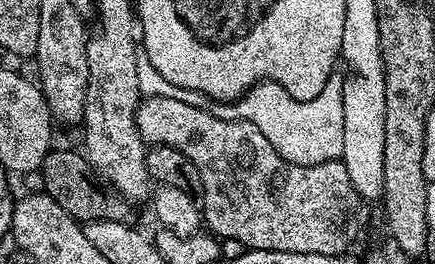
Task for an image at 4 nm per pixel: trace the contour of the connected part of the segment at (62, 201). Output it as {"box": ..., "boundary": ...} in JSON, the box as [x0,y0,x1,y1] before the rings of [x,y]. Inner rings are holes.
{"box":[39,149,134,224],"boundary":[[[50,149],[41,165],[39,177],[41,177],[42,184],[45,185],[46,192],[53,197],[54,204],[61,209],[62,215],[76,218],[81,224],[87,222],[129,222],[132,219],[132,208],[134,209],[134,207],[121,194],[97,188],[98,183],[95,181],[95,175],[90,170],[84,153],[77,151],[76,154],[73,150],[57,149]]]}

